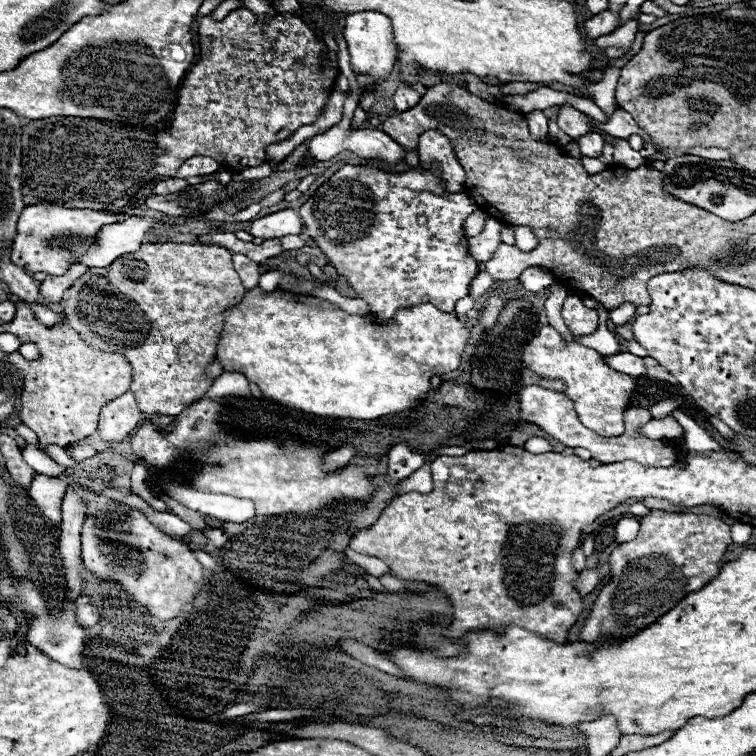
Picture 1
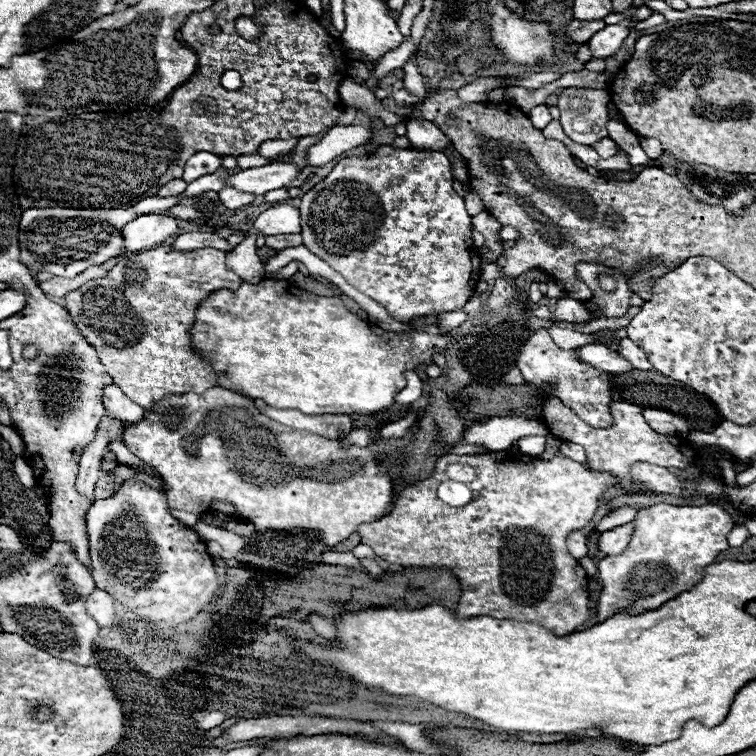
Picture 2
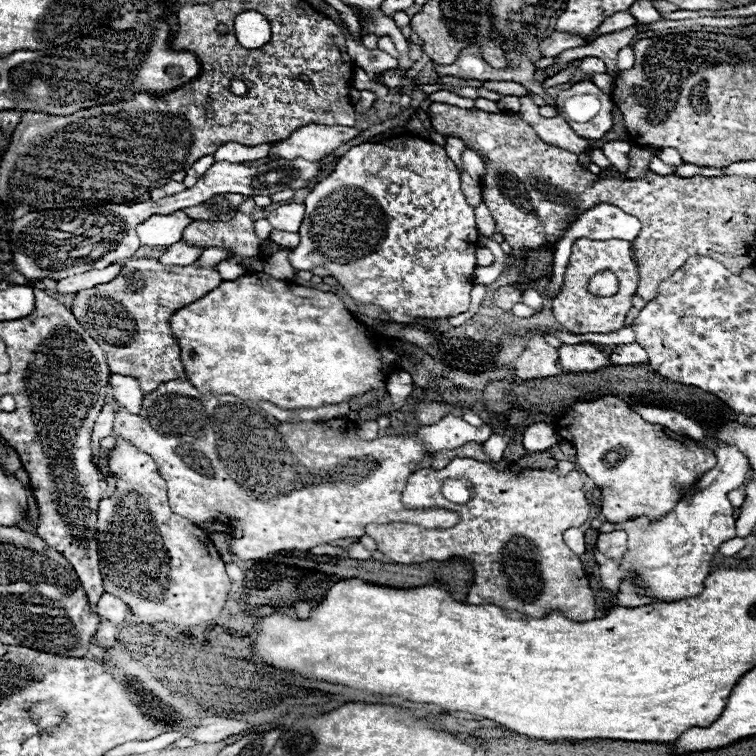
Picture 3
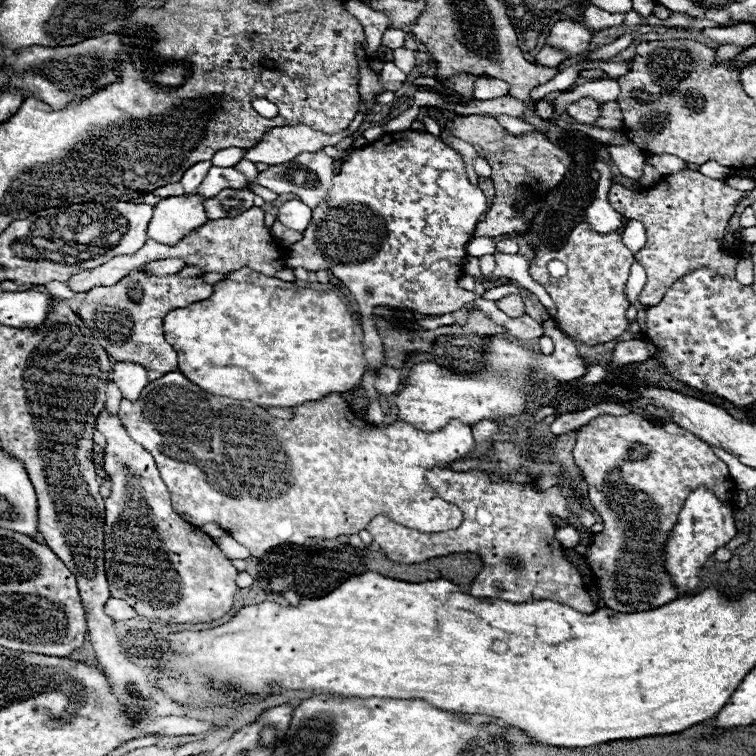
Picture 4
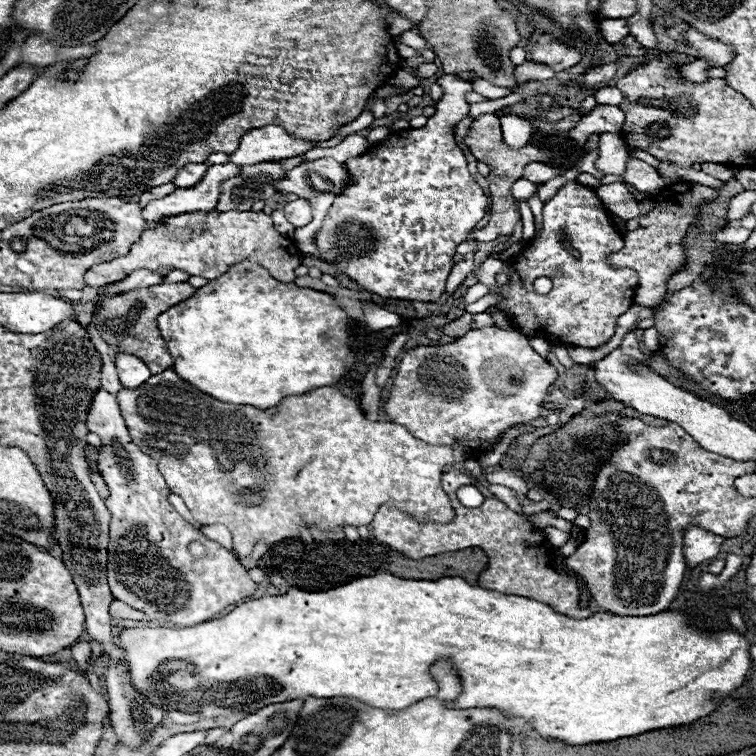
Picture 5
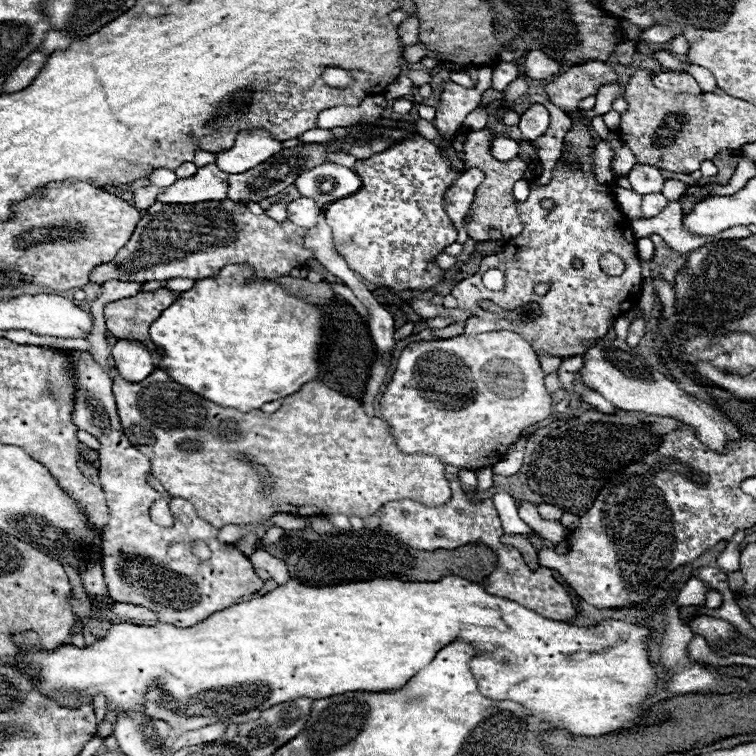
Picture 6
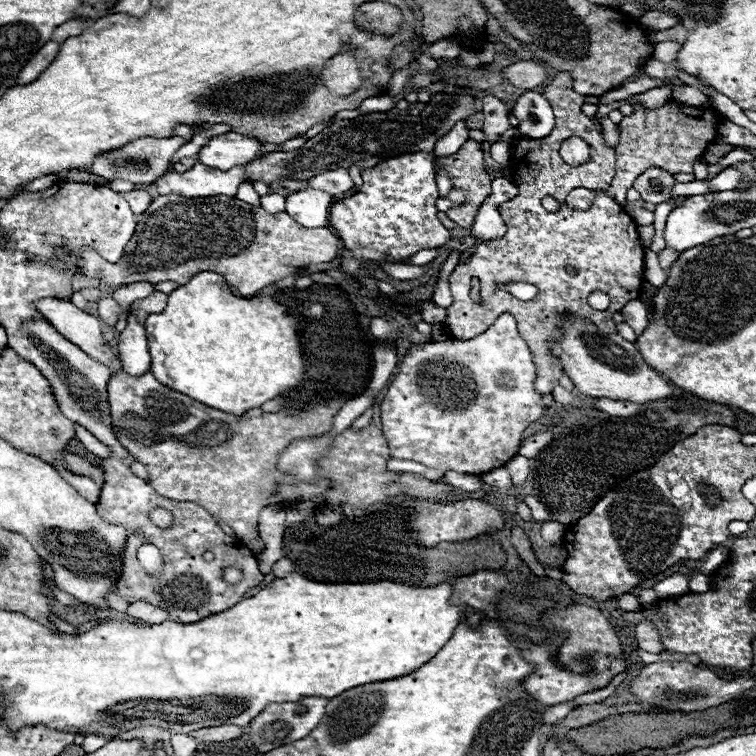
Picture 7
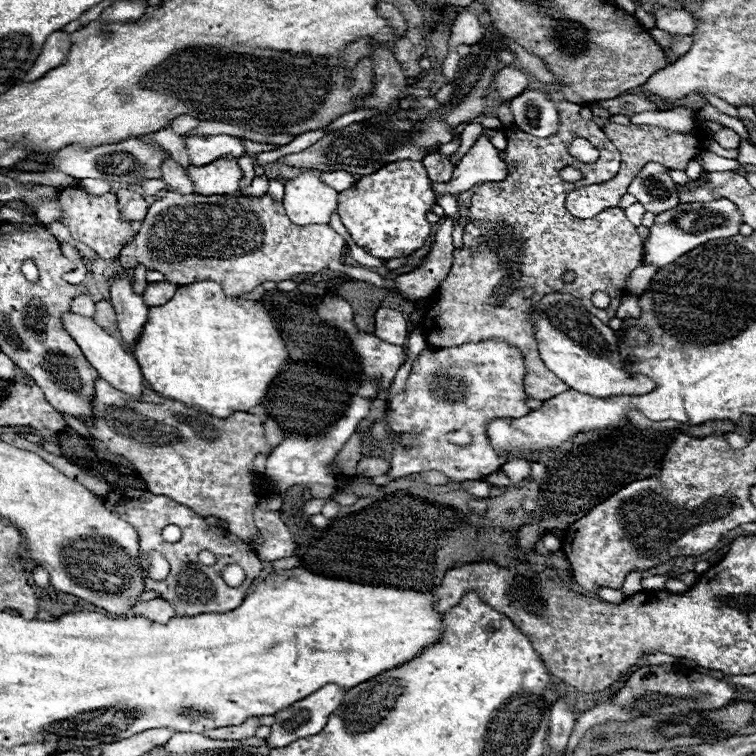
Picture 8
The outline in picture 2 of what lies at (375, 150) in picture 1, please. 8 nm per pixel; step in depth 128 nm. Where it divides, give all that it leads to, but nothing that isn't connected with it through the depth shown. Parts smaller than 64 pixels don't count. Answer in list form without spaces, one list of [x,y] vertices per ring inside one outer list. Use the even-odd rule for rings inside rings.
[[[332,126],[326,136],[308,148],[310,166],[324,166],[346,150],[372,140],[372,132],[364,126]]]

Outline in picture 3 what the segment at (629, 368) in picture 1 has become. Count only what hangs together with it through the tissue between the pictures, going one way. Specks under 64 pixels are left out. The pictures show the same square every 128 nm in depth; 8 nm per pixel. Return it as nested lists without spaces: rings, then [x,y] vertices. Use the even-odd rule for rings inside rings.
[[[564,344],[560,350],[560,366],[564,372],[592,372],[610,366],[610,356],[592,344]]]

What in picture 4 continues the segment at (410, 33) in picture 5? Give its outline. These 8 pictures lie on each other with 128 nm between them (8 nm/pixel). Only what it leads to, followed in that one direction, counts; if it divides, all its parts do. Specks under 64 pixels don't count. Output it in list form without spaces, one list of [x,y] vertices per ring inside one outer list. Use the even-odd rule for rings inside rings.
[[[388,28],[388,30],[384,32],[382,44],[394,50],[394,48],[404,46],[404,38],[406,38],[406,32],[404,32],[404,30],[398,30],[398,28]]]

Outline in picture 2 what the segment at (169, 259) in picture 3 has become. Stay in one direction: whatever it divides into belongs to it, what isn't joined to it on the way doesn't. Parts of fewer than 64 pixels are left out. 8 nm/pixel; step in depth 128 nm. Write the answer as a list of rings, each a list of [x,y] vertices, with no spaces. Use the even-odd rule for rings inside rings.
[[[186,232],[186,234],[180,234],[172,246],[178,250],[196,250],[196,248],[204,248],[204,246],[218,248],[224,252],[232,250],[228,240],[220,238],[214,232]]]

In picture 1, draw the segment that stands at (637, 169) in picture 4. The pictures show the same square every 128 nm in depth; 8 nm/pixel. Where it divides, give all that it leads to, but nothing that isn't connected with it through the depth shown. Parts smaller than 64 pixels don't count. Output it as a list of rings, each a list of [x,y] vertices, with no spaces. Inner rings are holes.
[[[596,132],[588,134],[588,136],[580,136],[576,138],[578,142],[578,148],[584,156],[590,156],[590,158],[600,158],[602,156],[602,148],[604,148],[604,138]]]

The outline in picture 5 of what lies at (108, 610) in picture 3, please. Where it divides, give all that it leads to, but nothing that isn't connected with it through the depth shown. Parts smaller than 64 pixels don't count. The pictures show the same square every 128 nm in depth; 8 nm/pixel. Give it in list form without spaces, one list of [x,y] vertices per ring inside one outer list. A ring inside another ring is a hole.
[[[114,600],[114,602],[110,604],[110,614],[112,614],[114,618],[122,618],[122,620],[134,620],[134,622],[146,620],[146,614],[144,614],[144,612],[134,610],[134,608],[130,608],[128,604],[124,604],[124,602],[120,602],[120,600]]]

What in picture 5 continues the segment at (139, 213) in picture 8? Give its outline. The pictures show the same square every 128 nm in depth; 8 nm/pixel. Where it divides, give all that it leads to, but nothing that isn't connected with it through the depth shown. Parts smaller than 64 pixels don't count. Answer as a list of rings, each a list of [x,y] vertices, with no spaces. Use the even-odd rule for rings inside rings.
[[[174,183],[164,184],[162,186],[150,188],[139,195],[138,204],[146,206],[150,201],[163,198],[176,189]]]

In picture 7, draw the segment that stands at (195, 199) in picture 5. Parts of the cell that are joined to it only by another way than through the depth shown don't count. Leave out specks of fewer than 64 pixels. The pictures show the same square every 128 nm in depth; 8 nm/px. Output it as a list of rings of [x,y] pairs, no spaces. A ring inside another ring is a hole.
[[[200,162],[192,166],[192,170],[178,174],[170,172],[162,176],[156,186],[160,196],[176,194],[184,198],[206,198],[206,196],[236,196],[238,184],[244,182],[244,168],[230,168],[228,172],[220,172],[216,168],[208,168]]]

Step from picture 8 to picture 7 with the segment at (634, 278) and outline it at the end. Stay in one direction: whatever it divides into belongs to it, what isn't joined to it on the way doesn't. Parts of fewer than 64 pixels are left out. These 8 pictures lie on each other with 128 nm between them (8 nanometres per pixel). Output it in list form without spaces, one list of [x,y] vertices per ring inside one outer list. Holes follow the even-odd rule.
[[[664,248],[664,250],[658,254],[660,266],[662,266],[664,270],[668,270],[668,268],[678,260],[678,256],[680,256],[680,252],[676,252],[676,250],[672,250],[672,248]]]

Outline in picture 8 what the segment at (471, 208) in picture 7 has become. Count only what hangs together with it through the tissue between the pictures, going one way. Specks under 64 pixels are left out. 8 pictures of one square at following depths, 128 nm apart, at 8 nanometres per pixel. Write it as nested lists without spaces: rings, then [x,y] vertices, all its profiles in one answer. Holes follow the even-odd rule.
[[[434,152],[434,154],[426,156],[422,162],[424,162],[424,166],[428,170],[428,178],[432,182],[448,182],[452,178],[454,164],[450,162],[450,156]]]

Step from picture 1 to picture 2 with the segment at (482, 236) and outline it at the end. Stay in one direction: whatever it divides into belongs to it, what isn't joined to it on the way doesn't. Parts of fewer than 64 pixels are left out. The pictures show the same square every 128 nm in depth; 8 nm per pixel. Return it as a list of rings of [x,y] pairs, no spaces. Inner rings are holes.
[[[484,211],[472,217],[472,226],[473,230],[484,234],[484,238],[486,238],[486,244],[482,248],[486,248],[486,250],[492,252],[492,258],[484,260],[484,262],[496,262],[498,256],[502,254],[502,250],[504,250],[502,248],[504,240],[500,238],[502,224],[494,216],[490,216],[488,212]]]

